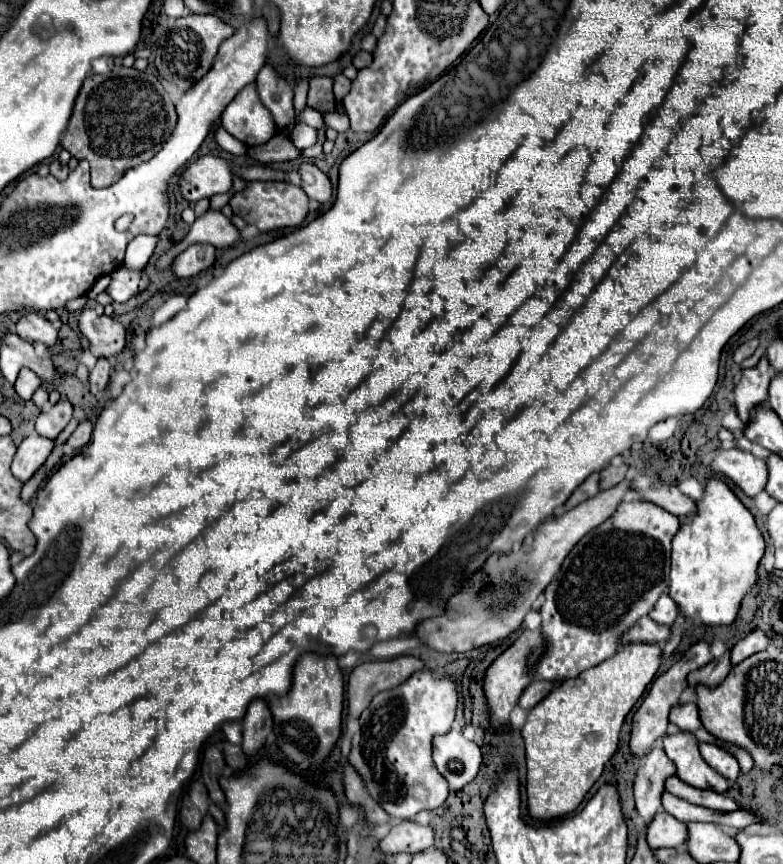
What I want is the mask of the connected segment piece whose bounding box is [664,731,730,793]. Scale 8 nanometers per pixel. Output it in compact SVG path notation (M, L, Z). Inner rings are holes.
M680 731L676 735L664 737L664 751L674 761L678 769L678 777L698 789L714 789L718 793L726 793L730 789L730 781L726 781L718 771L714 771L700 755L698 741L692 733Z

